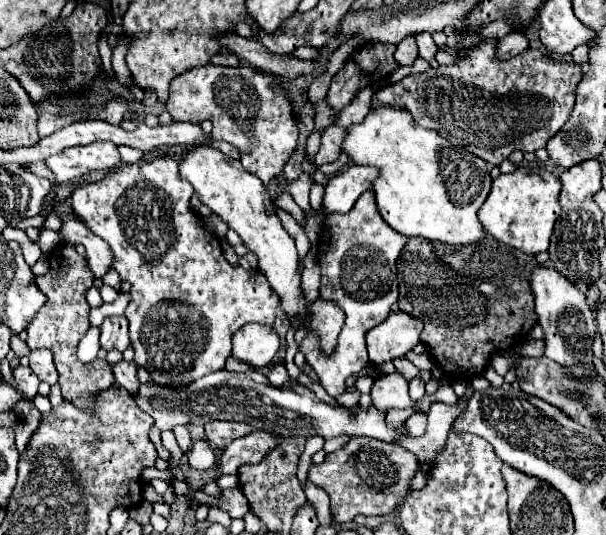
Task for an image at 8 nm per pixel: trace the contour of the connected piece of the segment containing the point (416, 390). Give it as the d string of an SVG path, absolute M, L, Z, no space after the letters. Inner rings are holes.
M419 377L410 381L409 395L413 401L418 401L425 395L425 383Z

